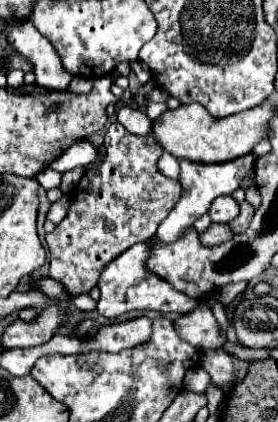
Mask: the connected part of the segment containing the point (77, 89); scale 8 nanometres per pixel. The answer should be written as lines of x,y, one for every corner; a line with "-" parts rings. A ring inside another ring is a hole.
73,78
69,90
75,94
87,94
93,88
93,82
89,78

